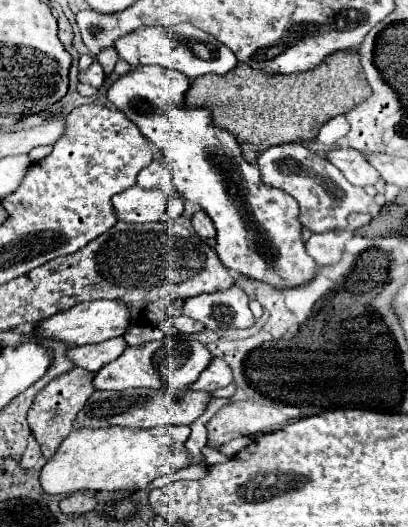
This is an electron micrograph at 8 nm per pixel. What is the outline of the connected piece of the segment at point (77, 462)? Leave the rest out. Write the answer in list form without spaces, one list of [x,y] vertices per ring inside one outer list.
[[[156,426],[156,428],[78,428],[74,430],[56,456],[40,472],[40,484],[48,494],[70,494],[78,490],[94,492],[134,492],[144,490],[162,474],[174,474],[192,464],[186,448],[190,426]]]

